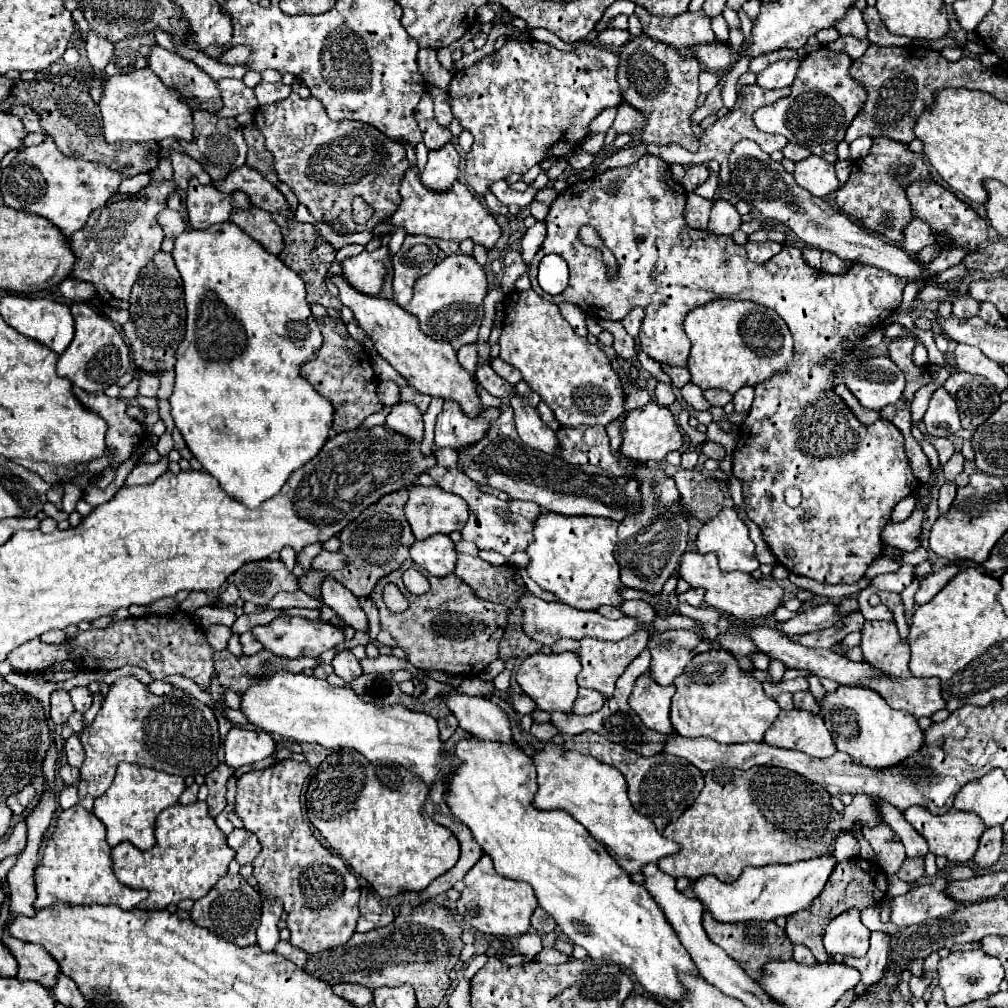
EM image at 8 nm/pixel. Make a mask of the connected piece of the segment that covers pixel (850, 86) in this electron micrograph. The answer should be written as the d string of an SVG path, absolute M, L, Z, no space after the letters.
M820 48L816 52L806 54L798 68L790 96L754 112L754 124L758 126L758 130L782 134L788 138L788 142L800 144L812 154L822 156L826 162L834 164L838 160L836 146L844 140L844 132L854 120L856 112L860 112L860 108L864 106L866 96L864 88L860 88L860 84L856 84L856 80L848 76L850 64L852 60L846 52Z

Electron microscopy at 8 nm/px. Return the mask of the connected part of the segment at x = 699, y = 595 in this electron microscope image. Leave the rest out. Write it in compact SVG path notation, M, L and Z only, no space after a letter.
M690 588L688 592L680 594L678 600L680 600L680 602L686 602L686 604L690 604L690 606L702 606L702 602L704 602L704 590L700 590L700 588Z

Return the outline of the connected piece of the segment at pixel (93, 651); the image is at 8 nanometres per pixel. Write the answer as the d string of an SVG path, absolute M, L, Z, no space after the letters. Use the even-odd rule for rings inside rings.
M172 612L172 614L148 614L142 618L124 618L114 620L106 628L90 628L86 632L78 632L70 640L60 644L46 644L42 640L30 640L16 648L6 660L10 662L14 672L20 674L38 674L52 668L56 662L70 660L78 670L116 670L124 664L134 664L146 668L154 680L164 680L172 674L182 674L194 680L202 690L210 686L210 674L214 670L214 650L206 640L204 630L196 624L194 616L188 612ZM154 652L160 654L160 660L154 660ZM182 668L182 672L180 672Z

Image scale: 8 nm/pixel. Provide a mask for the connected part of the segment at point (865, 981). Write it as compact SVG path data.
M872 932L868 954L858 960L844 960L844 964L854 966L862 976L854 988L856 998L864 996L872 984L880 982L884 966L886 966L886 958L888 958L888 948L890 948L890 936L886 936L882 932Z

